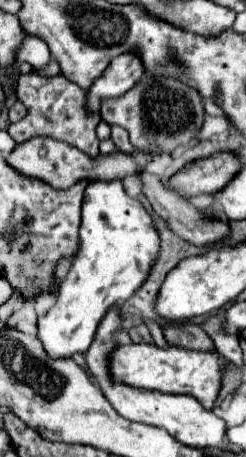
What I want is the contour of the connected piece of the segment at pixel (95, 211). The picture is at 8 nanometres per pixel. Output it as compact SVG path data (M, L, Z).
M120 180L90 182L84 192L84 200L82 200L80 248L72 260L68 276L60 284L56 306L52 306L48 310L48 314L38 320L38 330L40 330L38 338L42 340L48 356L66 358L66 356L72 356L74 352L84 354L90 348L98 322L104 318L108 308L114 302L128 300L132 296L132 292L136 292L136 288L140 288L140 284L144 284L152 264L156 264L156 260L158 260L158 254L160 254L160 236L152 222L152 216L146 212L146 208L140 204L140 200L128 196Z

